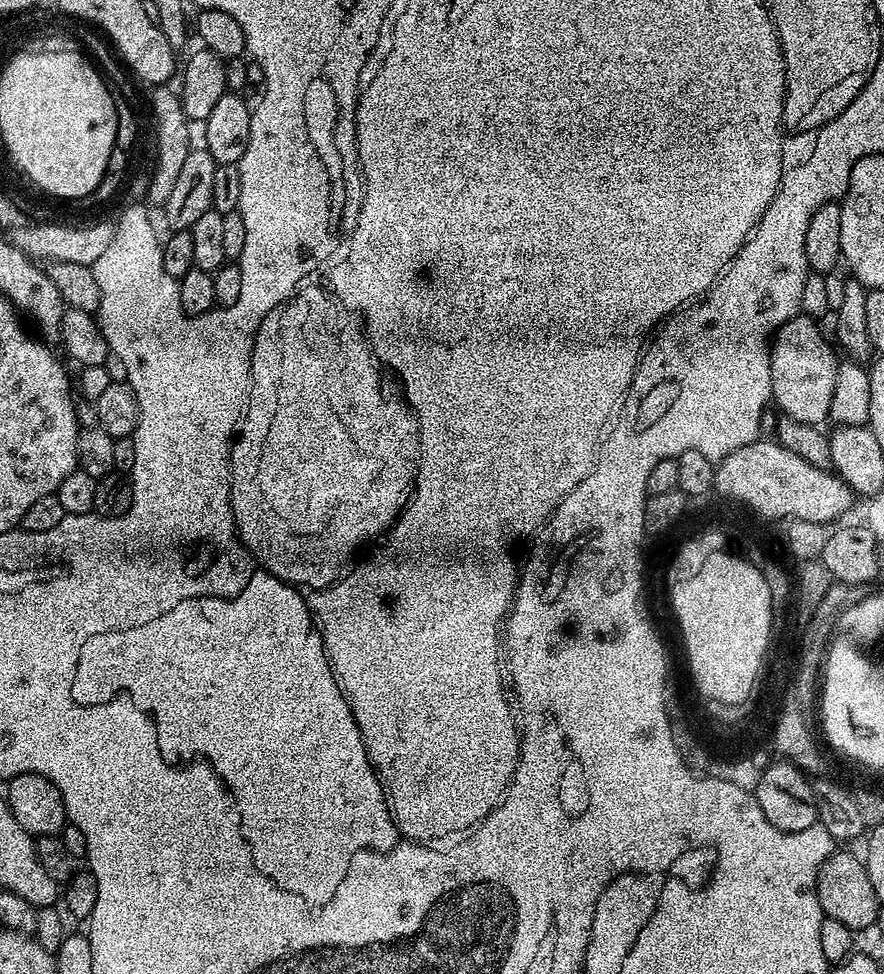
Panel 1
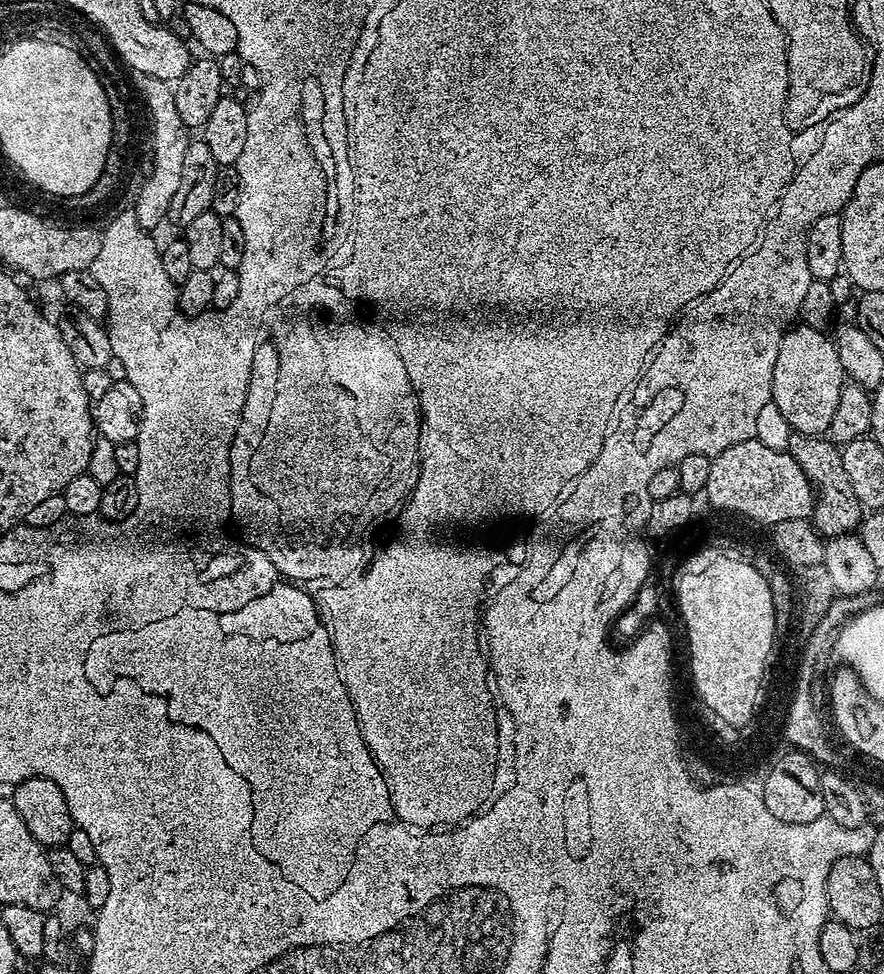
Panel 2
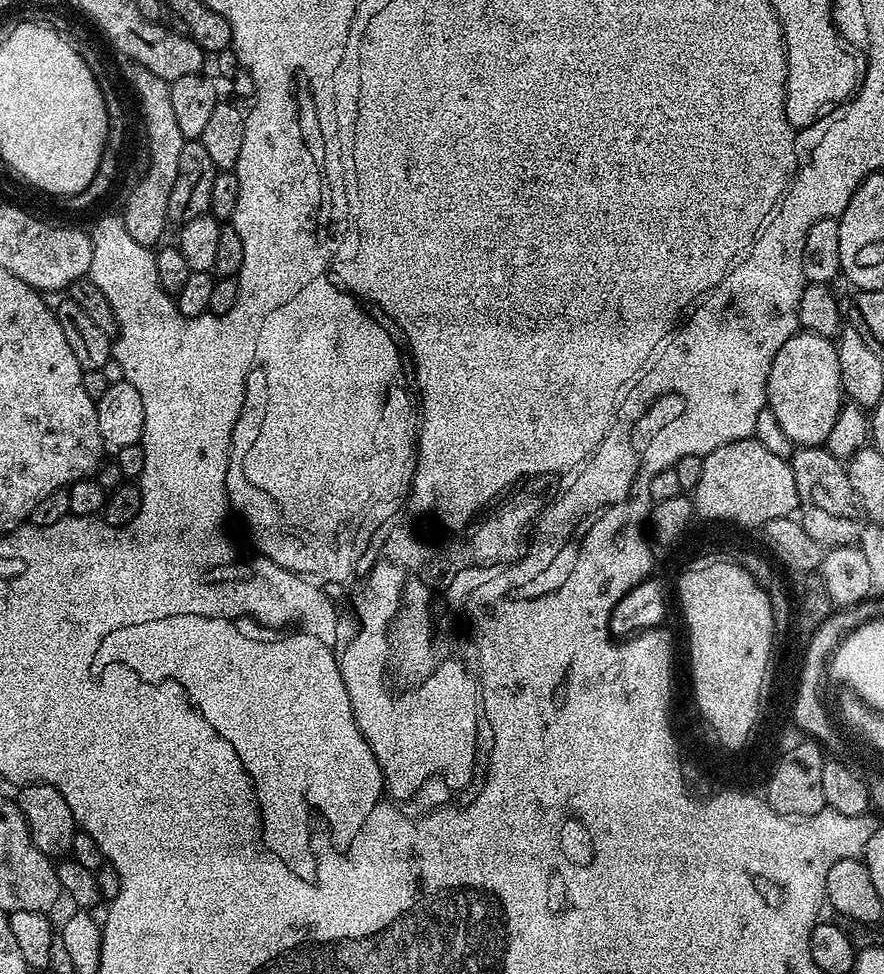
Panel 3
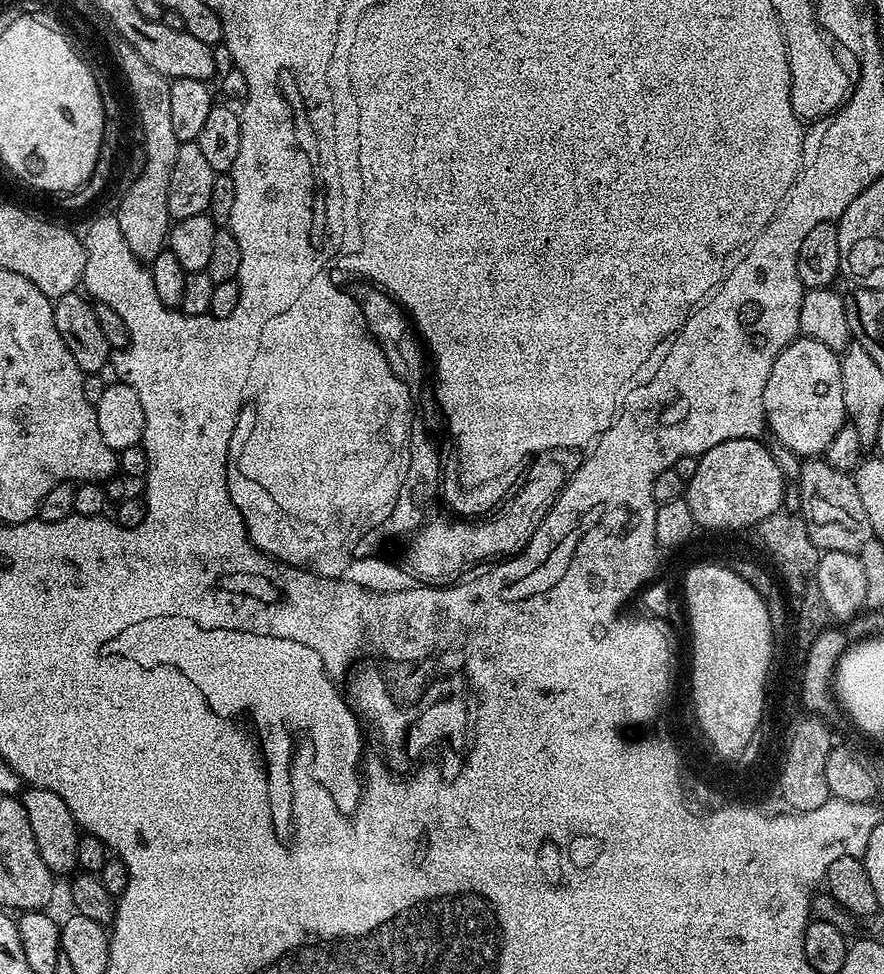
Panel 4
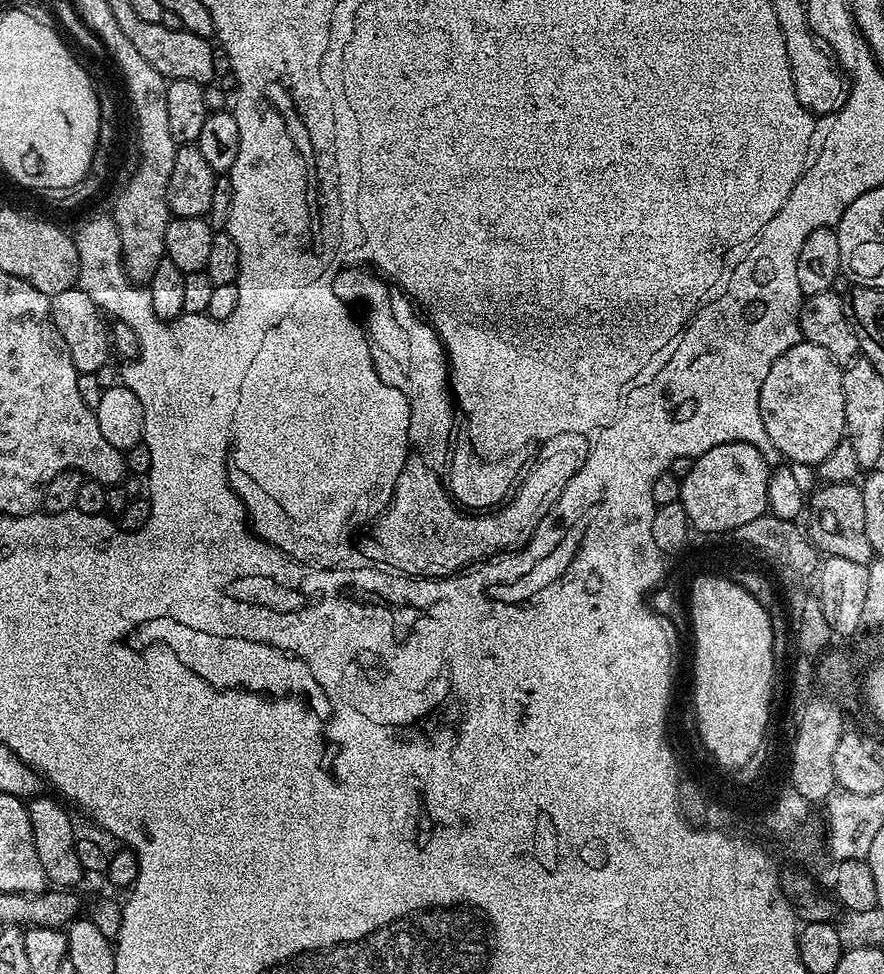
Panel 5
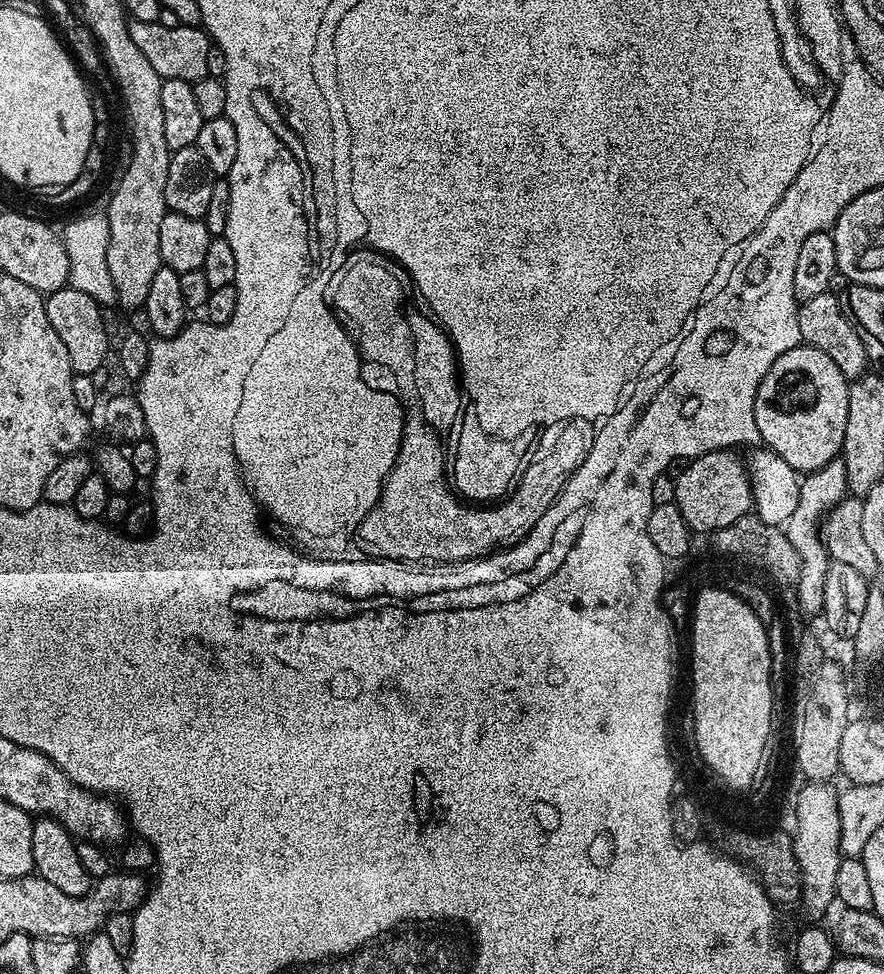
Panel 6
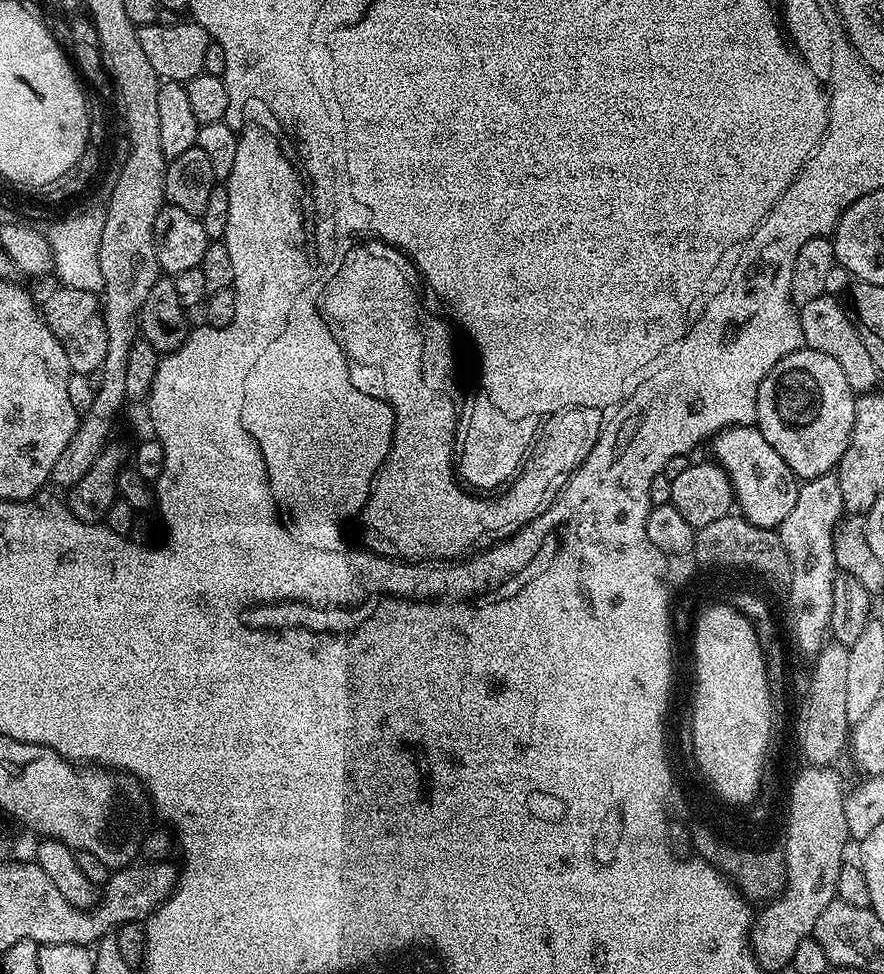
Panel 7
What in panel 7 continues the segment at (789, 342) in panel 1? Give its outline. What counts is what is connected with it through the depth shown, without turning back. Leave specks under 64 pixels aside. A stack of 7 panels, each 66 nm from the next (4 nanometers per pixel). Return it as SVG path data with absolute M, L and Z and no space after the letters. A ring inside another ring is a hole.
M805 346L782 358L782 362L778 362L774 370L766 374L762 386L758 386L755 427L759 428L766 442L770 442L770 446L774 446L778 454L782 454L782 462L790 466L797 478L801 481L813 480L829 475L839 465L842 454L846 454L846 446L854 430L856 397L857 393L852 391L850 382L846 382L834 358Z

